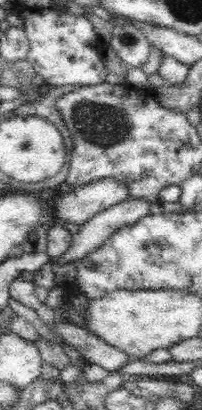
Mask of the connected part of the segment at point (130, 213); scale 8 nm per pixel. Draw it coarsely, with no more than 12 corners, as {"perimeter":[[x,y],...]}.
{"perimeter":[[127,197],[85,222],[55,266],[85,258],[117,229],[147,216],[149,197]]}

